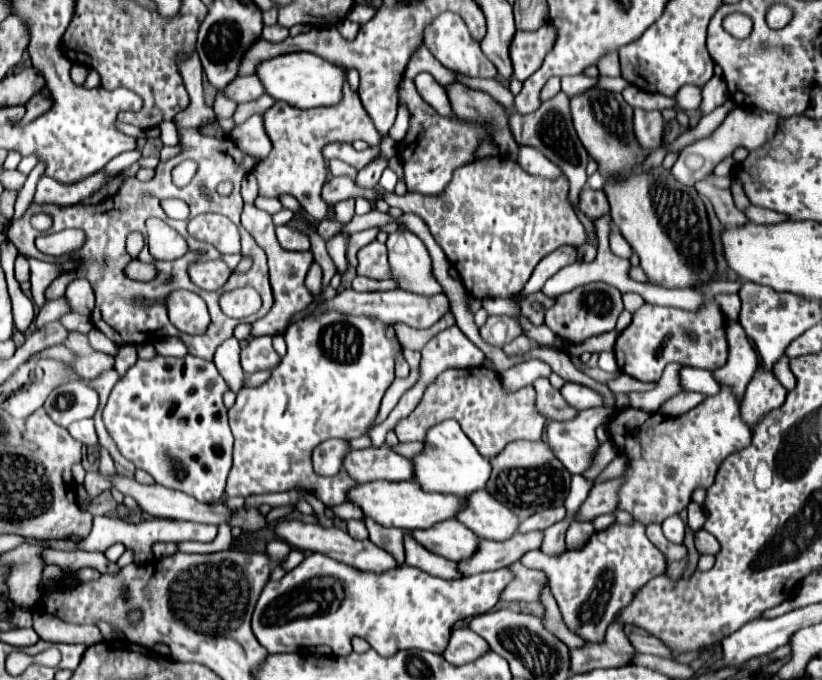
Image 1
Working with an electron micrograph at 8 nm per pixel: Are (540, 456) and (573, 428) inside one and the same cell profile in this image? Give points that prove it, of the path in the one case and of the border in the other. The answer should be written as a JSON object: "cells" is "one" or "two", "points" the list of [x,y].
{"cells":"two","points":[[547,442],[547,446],[549,447],[551,454],[557,456],[557,458],[562,462],[562,465],[568,471],[570,471],[571,474],[573,474]]}

